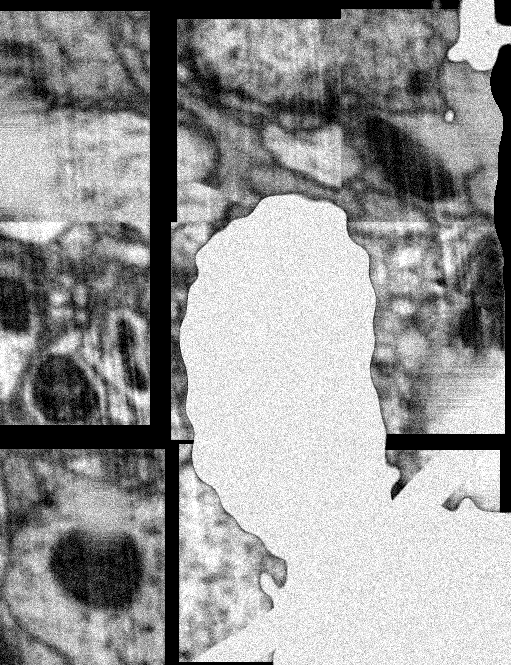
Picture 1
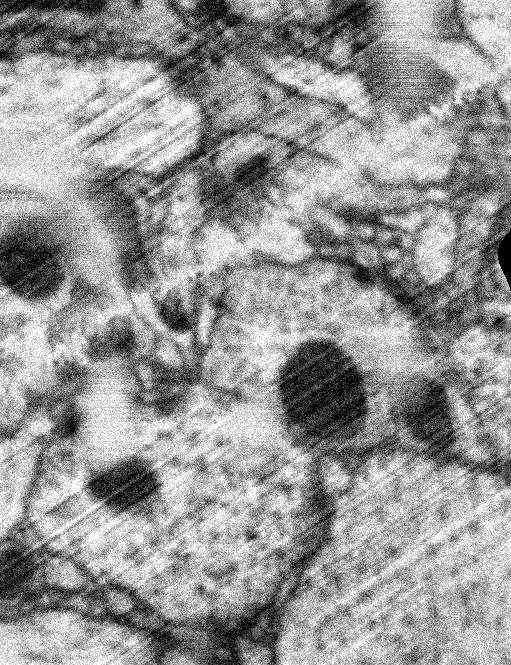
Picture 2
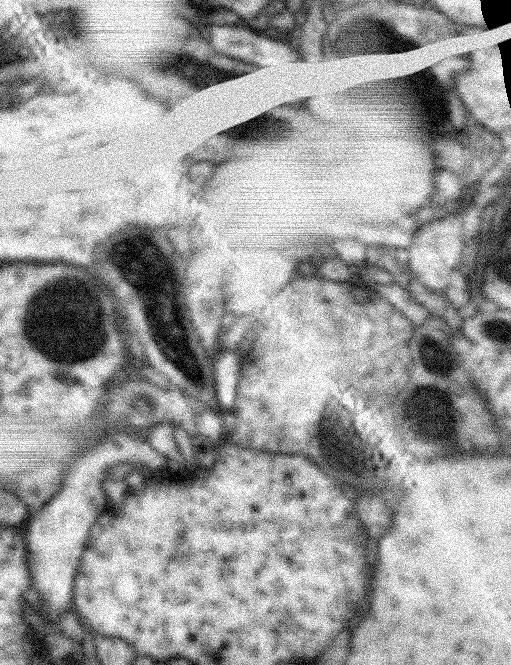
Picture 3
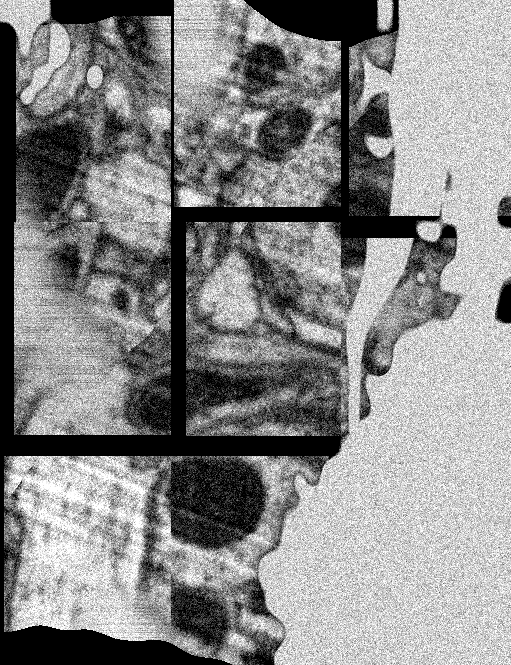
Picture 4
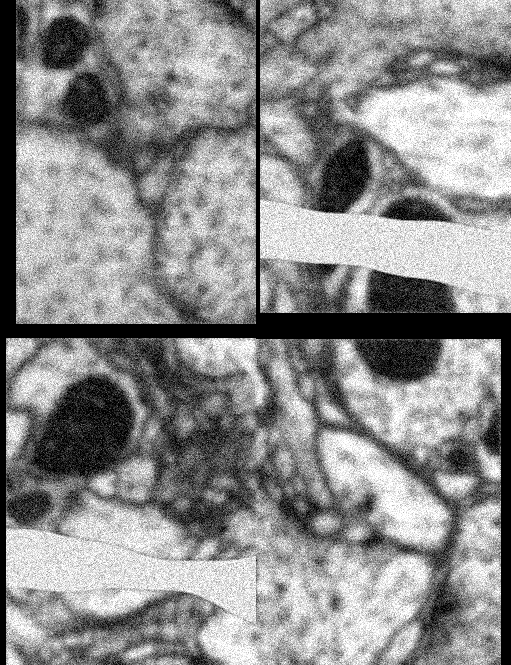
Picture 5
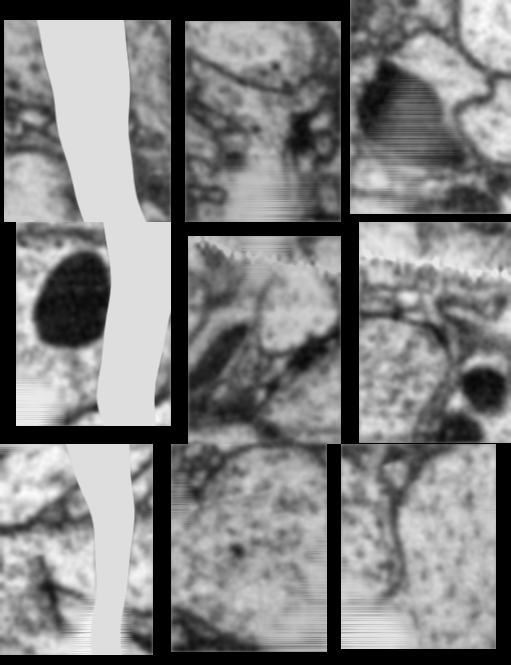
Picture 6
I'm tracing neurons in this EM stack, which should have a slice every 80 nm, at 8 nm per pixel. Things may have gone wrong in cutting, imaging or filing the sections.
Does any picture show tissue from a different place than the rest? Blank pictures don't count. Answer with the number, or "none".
none

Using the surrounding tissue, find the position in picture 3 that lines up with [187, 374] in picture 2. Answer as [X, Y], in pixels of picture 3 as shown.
[220, 438]

